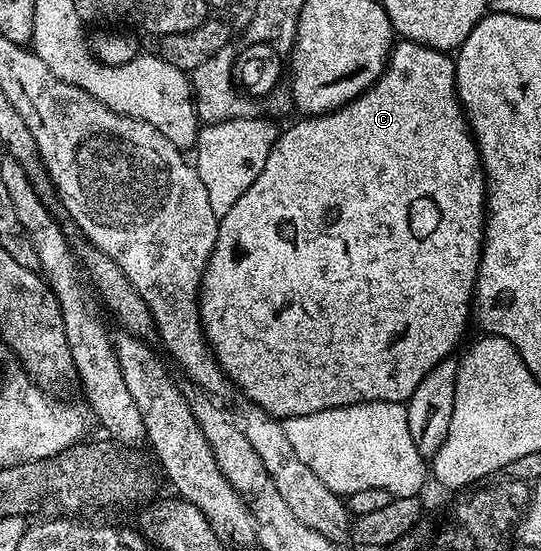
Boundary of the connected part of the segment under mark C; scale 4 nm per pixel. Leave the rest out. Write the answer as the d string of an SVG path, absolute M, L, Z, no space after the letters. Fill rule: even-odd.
M411 39L395 42L390 58L386 60L385 71L364 94L342 107L337 107L334 111L329 111L326 115L299 118L299 123L292 124L287 131L283 130L272 145L268 159L264 162L264 169L260 170L260 175L256 177L252 185L248 186L248 189L244 190L244 193L241 193L239 200L232 205L232 209L219 218L216 245L212 249L210 260L202 274L202 287L198 291L198 312L202 318L202 331L206 335L210 350L214 353L214 359L220 365L222 372L226 374L226 378L251 403L264 409L279 421L320 413L324 409L333 407L347 407L353 403L371 403L372 401L405 403L415 389L427 382L426 374L445 355L453 353L454 346L461 341L462 334L466 331L466 326L472 323L474 286L478 280L478 266L482 256L482 236L486 230L486 173L482 170L482 158L478 156L478 145L470 133L470 124L466 122L466 112L463 111L462 104L458 102L458 90L454 87L454 65L455 60L447 52L437 51L422 43L414 43Z

